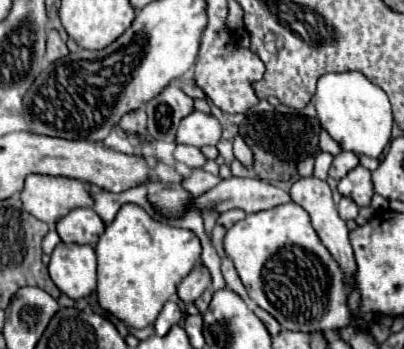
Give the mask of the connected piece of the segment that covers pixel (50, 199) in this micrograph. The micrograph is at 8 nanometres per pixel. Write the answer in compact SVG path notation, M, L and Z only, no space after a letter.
M28 175L22 189L22 205L36 219L56 225L66 211L92 207L94 199L88 191L88 185L78 179Z

